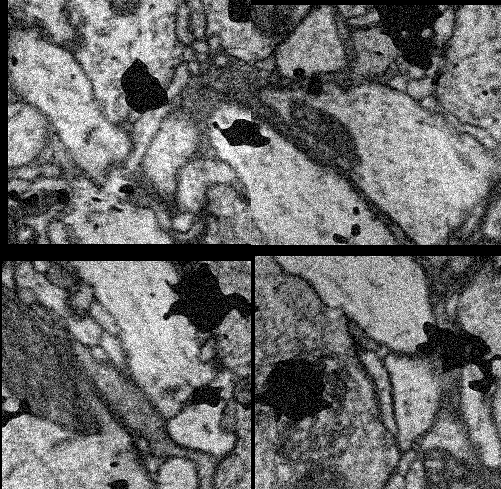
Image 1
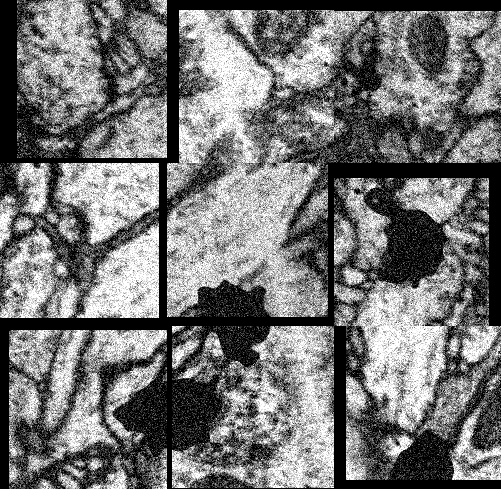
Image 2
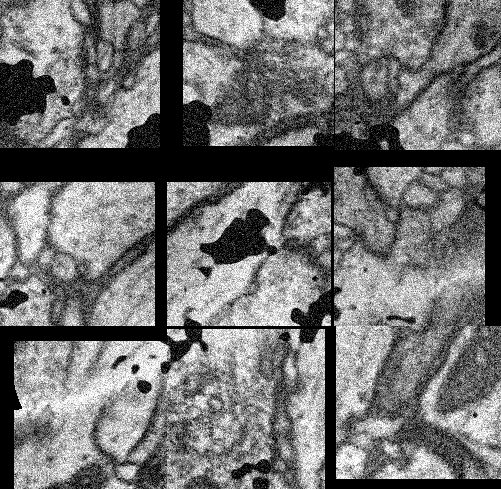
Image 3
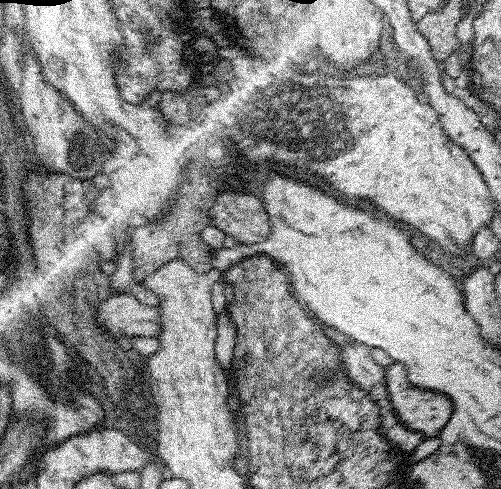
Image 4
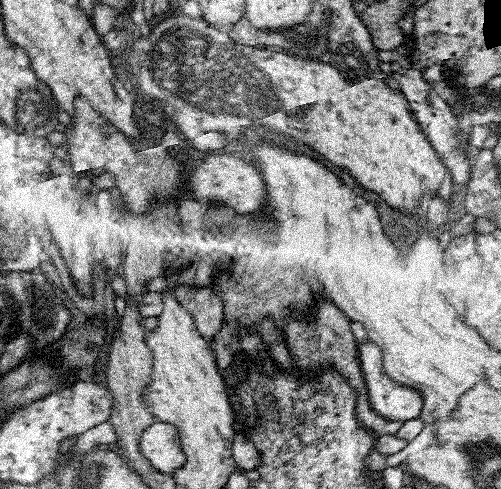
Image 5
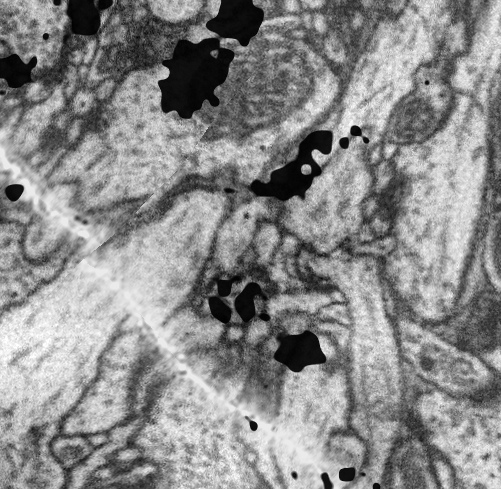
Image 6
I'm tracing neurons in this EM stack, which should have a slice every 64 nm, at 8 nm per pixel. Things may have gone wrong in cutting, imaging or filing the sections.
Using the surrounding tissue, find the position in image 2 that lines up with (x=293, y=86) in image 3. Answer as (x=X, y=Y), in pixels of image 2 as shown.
(x=301, y=130)

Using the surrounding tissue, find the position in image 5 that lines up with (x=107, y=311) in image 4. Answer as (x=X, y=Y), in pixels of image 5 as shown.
(x=110, y=287)

